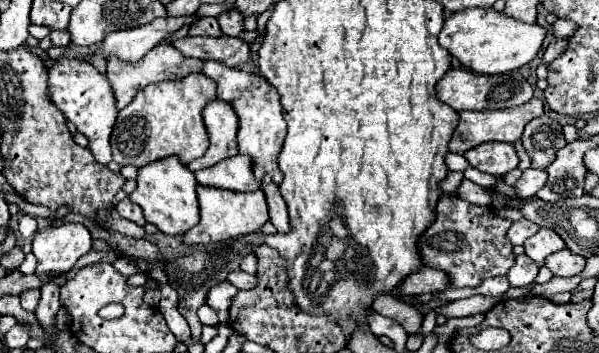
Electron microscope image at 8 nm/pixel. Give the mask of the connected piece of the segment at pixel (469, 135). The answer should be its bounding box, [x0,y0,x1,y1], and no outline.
[450,98,544,154]

